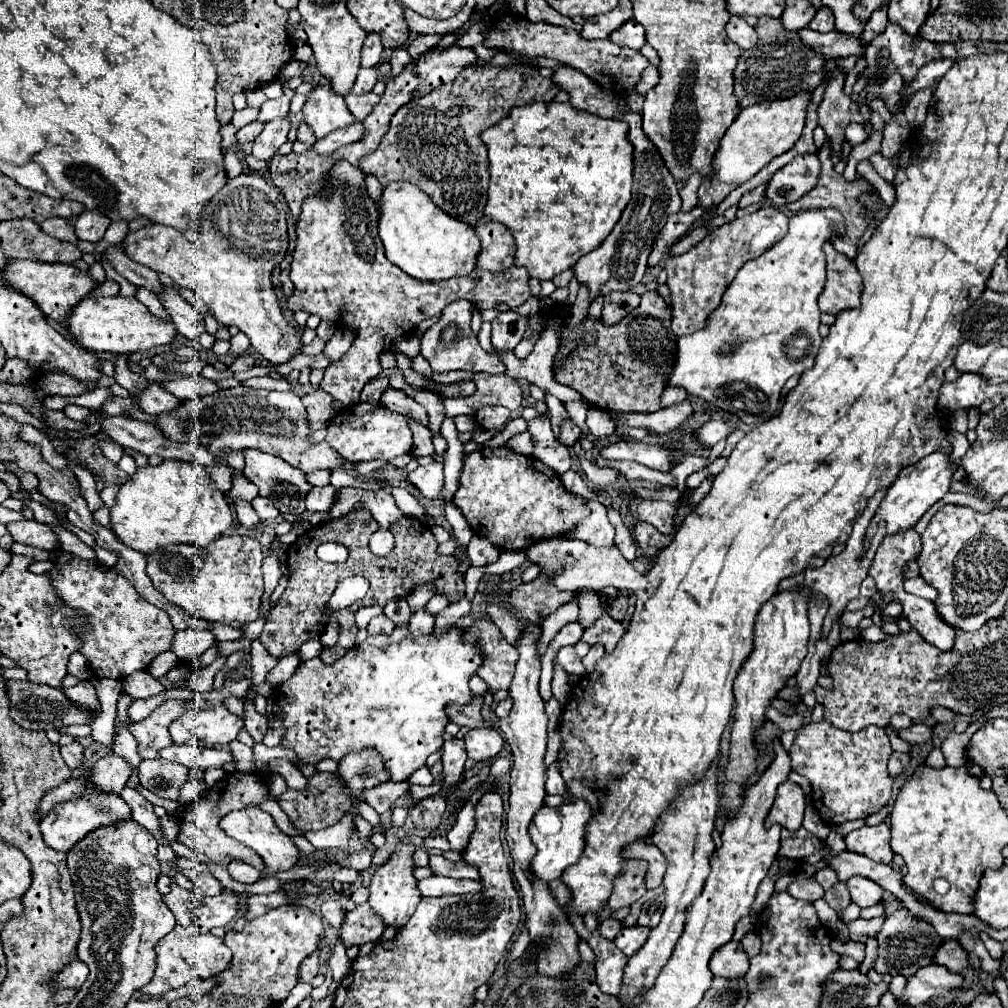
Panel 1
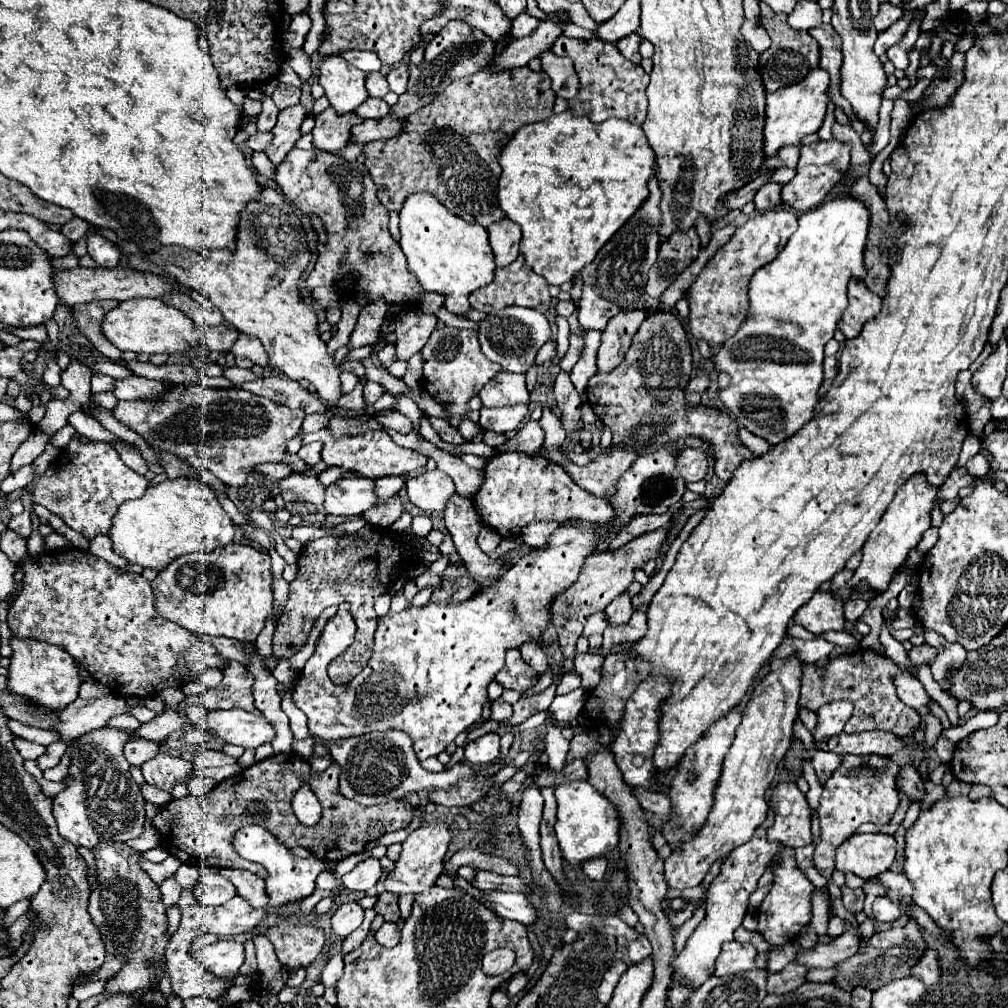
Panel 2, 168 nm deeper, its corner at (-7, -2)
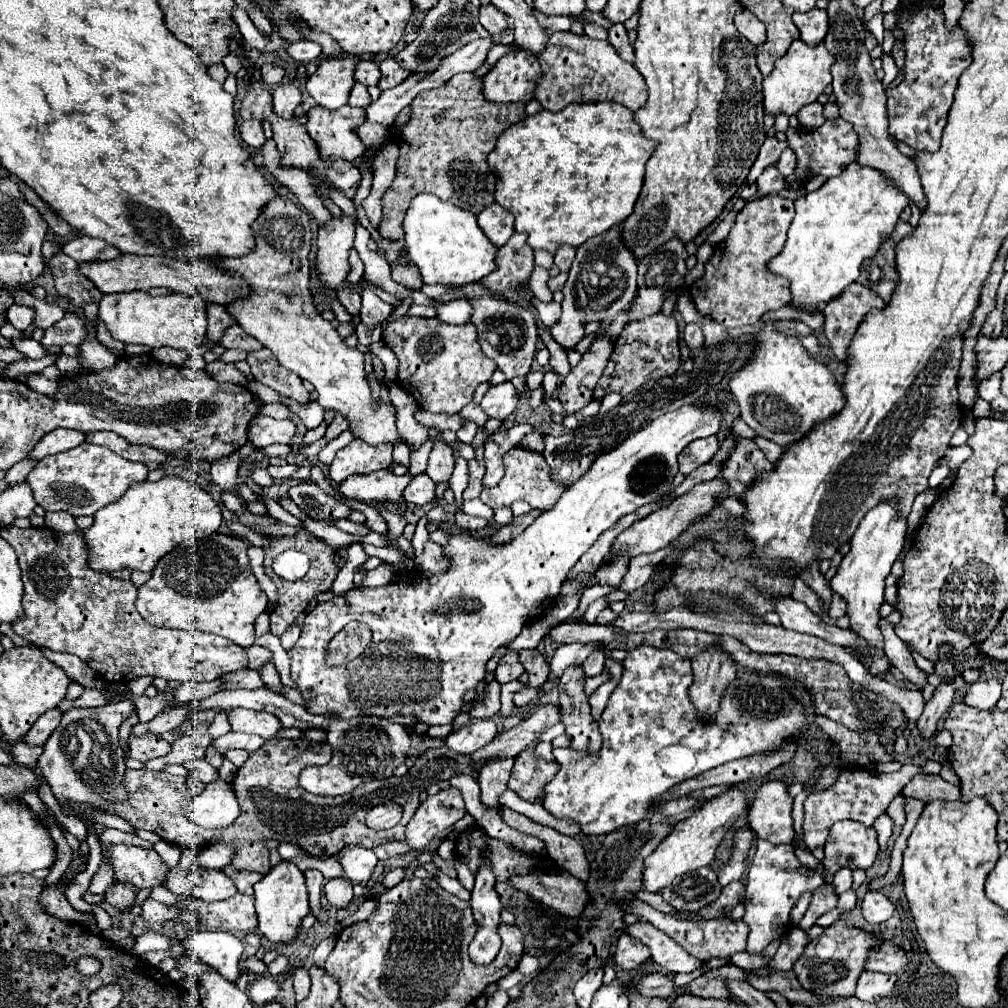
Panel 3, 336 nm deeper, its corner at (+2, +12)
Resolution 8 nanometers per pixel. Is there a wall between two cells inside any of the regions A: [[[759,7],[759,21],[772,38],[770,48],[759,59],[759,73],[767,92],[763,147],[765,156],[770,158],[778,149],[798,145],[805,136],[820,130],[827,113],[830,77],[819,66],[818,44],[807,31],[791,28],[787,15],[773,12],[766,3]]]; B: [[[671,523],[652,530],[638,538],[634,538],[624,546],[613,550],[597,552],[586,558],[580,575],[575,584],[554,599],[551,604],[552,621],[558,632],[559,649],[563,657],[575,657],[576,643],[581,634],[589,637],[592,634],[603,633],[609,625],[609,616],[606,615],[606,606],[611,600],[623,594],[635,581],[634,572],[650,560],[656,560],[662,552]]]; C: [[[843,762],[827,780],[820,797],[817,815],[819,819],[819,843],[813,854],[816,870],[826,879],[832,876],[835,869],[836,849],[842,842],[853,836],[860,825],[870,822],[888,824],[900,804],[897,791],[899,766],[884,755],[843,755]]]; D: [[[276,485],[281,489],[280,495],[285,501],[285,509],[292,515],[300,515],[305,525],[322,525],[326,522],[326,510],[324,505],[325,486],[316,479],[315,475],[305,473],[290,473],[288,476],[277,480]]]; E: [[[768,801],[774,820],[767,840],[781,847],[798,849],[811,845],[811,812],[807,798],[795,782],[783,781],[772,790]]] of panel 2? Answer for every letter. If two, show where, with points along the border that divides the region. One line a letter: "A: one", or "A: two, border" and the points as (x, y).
A: two, border (818, 66), (815, 66), (801, 79), (767, 93)
B: two, border (604, 610), (595, 611), (587, 618), (582, 628), (583, 633)
C: one
D: one
E: one

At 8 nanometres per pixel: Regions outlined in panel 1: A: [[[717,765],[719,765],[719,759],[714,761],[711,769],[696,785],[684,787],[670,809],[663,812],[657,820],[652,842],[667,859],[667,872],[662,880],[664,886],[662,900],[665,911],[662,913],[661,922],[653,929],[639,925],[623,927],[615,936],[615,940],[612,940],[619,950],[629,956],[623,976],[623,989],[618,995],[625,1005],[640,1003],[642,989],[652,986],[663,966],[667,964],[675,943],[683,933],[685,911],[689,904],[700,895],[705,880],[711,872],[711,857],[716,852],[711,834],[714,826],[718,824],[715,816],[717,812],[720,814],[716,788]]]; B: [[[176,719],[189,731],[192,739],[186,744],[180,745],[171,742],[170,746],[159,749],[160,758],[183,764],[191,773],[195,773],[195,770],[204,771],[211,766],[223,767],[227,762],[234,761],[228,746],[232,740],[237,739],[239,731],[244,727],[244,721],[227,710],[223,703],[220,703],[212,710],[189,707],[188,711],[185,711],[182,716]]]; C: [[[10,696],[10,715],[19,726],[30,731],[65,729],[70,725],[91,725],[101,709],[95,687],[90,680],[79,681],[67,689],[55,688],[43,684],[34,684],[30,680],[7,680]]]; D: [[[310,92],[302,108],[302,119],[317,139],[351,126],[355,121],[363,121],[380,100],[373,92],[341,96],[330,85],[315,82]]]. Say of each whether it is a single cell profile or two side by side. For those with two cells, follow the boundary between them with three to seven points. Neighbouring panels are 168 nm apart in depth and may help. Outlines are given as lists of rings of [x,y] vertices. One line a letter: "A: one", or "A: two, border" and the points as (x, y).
A: two, border (651, 929), (648, 933), (648, 938), (629, 957)
B: two, border (192, 739), (194, 738), (207, 746), (227, 747)
C: two, border (64, 689), (64, 693), (72, 701), (79, 705), (93, 708), (97, 712)
D: two, border (344, 96), (345, 105), (356, 120)

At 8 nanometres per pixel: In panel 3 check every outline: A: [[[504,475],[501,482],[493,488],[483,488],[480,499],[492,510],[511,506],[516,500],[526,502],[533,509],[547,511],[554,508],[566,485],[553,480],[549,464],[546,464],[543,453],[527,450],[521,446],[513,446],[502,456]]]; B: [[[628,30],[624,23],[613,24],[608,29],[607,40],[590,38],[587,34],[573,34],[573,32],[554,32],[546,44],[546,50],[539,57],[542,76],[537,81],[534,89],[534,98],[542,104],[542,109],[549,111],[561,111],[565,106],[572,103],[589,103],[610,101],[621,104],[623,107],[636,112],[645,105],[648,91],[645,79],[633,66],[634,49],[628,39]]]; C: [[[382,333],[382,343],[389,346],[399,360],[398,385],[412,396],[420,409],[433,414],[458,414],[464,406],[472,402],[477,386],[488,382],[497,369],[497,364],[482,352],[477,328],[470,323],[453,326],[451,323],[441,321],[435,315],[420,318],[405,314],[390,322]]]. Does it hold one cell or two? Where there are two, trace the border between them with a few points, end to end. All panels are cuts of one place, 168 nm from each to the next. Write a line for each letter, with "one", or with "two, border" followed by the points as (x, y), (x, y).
A: one
B: two, border (607, 39), (614, 50), (623, 59), (631, 63)
C: one

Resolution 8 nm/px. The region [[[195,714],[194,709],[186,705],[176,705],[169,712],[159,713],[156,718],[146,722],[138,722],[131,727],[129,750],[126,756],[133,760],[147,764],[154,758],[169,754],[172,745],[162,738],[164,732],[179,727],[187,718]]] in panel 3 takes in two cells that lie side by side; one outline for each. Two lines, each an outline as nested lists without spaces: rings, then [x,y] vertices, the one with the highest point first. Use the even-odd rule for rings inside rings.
[[[176,705],[169,712],[159,713],[156,718],[146,722],[138,722],[131,727],[131,736],[142,736],[144,734],[162,735],[179,727],[187,718],[195,714],[194,709],[186,705]]]
[[[161,735],[130,736],[128,744],[129,750],[126,756],[145,764],[154,758],[169,754],[172,750],[172,745]]]

